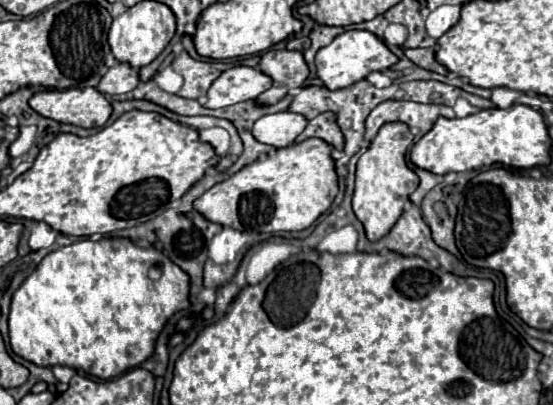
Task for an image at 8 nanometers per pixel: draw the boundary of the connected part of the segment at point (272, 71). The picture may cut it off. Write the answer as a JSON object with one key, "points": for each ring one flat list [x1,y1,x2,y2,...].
{"points":[[267,51,261,57,259,63,261,71,273,79,273,87,257,97,257,103,261,105,273,105,277,103,289,89,301,87,303,81,309,77,309,67,303,59,301,51]]}

